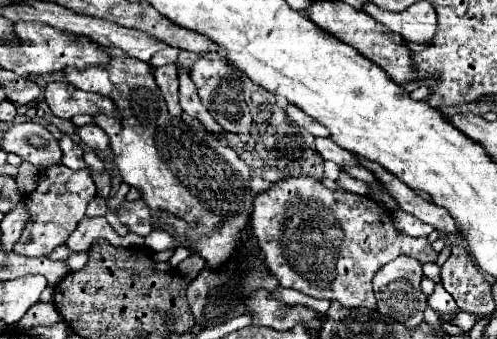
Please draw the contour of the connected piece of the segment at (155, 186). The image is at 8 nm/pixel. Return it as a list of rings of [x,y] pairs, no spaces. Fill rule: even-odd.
[[[105,47],[105,49],[113,57],[113,61],[107,67],[93,67],[93,69],[85,69],[85,71],[65,69],[67,81],[71,85],[77,85],[83,91],[97,91],[101,95],[109,95],[115,101],[115,105],[121,113],[121,119],[97,115],[95,125],[99,125],[109,135],[111,151],[115,155],[115,163],[119,167],[123,181],[129,183],[131,187],[137,187],[143,193],[143,199],[151,207],[153,215],[157,213],[157,209],[165,209],[169,213],[185,217],[185,221],[199,221],[201,225],[197,229],[189,231],[187,237],[175,235],[175,239],[179,243],[193,239],[195,253],[199,253],[211,269],[221,267],[225,261],[229,261],[233,257],[233,253],[237,249],[237,241],[239,241],[237,237],[241,237],[239,233],[245,229],[245,221],[253,209],[253,193],[249,187],[249,167],[239,159],[239,155],[225,141],[221,141],[217,137],[211,139],[203,131],[187,125],[183,119],[169,115],[165,99],[155,85],[149,63],[131,59],[117,47]],[[221,219],[227,219],[227,221],[219,231],[215,231],[215,223]]]

